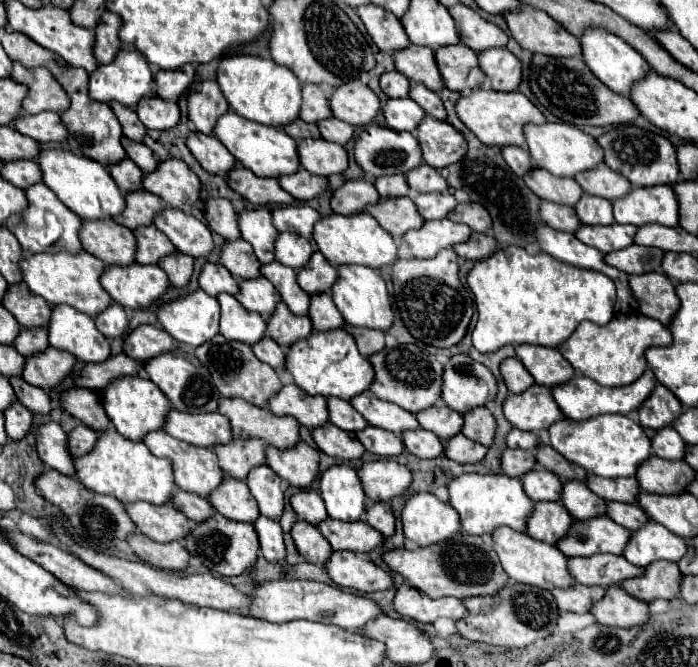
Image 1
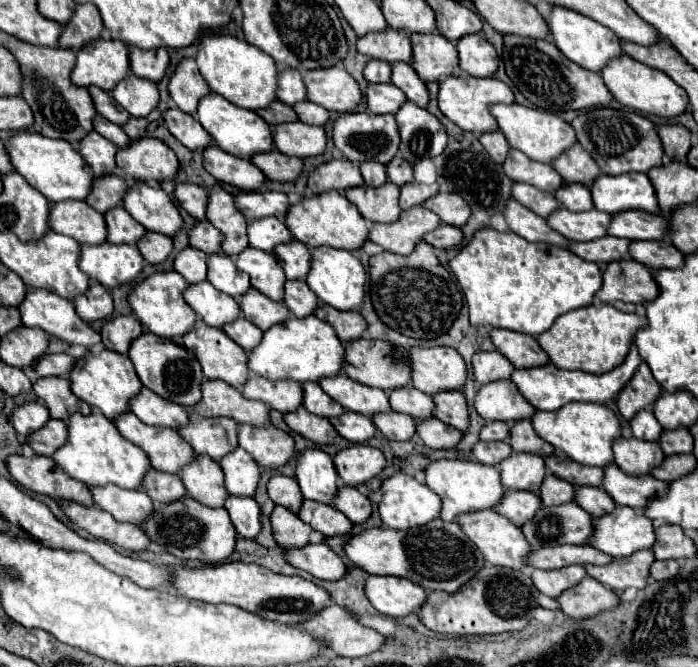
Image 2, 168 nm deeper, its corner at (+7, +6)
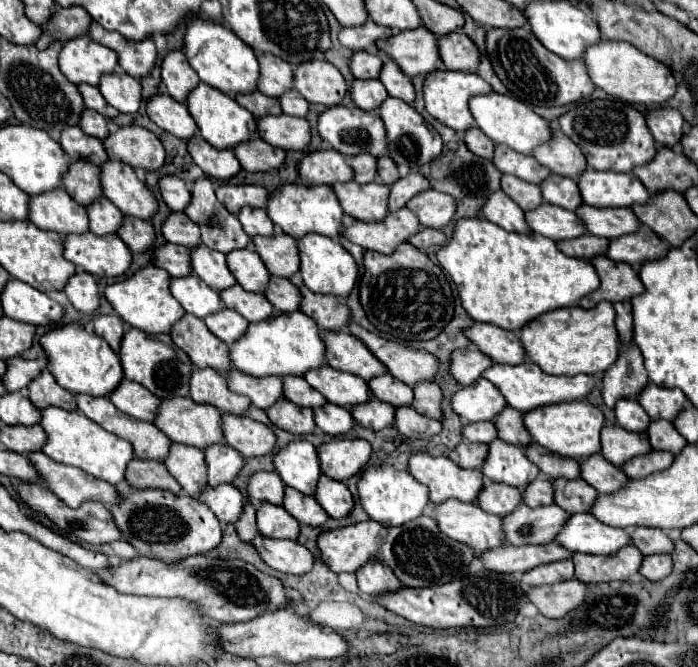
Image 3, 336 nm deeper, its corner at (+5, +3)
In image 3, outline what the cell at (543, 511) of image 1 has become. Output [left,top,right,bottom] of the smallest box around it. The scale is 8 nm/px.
[477,481,521,517]

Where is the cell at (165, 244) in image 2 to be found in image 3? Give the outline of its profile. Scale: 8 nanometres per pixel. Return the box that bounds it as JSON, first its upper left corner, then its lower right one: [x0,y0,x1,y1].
[117,215,155,253]

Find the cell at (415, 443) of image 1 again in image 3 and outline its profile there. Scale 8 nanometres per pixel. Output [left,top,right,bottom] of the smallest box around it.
[351,399,395,431]

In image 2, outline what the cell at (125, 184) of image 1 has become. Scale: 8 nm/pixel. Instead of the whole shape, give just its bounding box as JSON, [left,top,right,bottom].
[81,132,117,178]

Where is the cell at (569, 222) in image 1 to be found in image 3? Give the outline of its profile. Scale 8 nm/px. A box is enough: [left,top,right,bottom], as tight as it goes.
[501,175,543,211]

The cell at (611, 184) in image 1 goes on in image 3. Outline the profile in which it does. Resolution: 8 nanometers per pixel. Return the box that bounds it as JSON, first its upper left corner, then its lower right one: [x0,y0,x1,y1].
[531,127,587,179]

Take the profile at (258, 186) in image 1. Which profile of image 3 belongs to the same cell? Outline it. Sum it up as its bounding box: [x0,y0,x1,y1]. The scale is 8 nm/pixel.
[187,133,241,181]

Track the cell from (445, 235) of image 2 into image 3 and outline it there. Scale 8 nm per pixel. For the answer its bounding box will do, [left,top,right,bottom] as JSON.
[407,227,445,251]

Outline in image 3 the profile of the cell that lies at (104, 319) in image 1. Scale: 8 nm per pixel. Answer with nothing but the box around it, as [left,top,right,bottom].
[65,271,99,313]

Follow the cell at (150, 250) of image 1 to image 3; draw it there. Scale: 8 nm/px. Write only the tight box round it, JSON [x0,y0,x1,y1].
[85,197,123,235]

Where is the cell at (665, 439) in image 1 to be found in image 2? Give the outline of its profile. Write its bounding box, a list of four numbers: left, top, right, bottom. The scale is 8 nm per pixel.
[631,410,661,442]

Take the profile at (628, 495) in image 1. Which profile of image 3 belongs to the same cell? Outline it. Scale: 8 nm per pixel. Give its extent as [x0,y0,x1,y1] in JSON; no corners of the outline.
[525,441,581,479]

